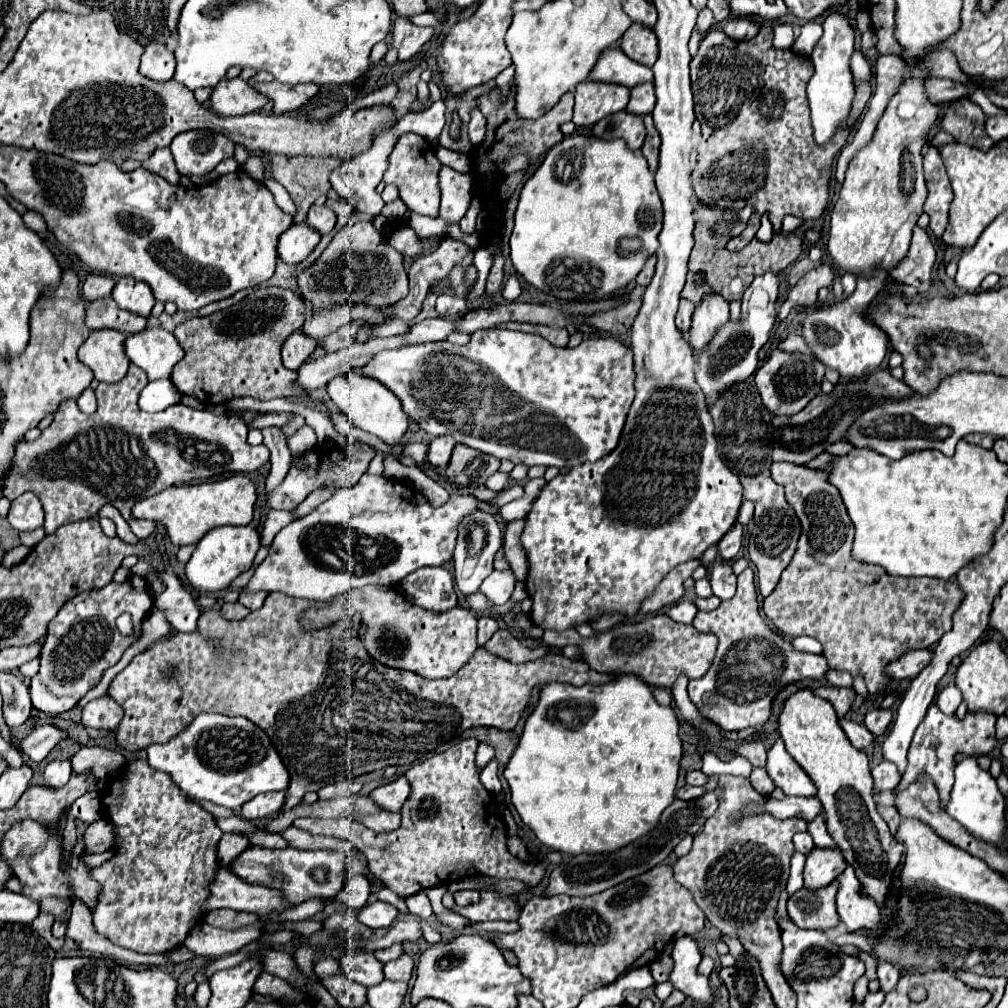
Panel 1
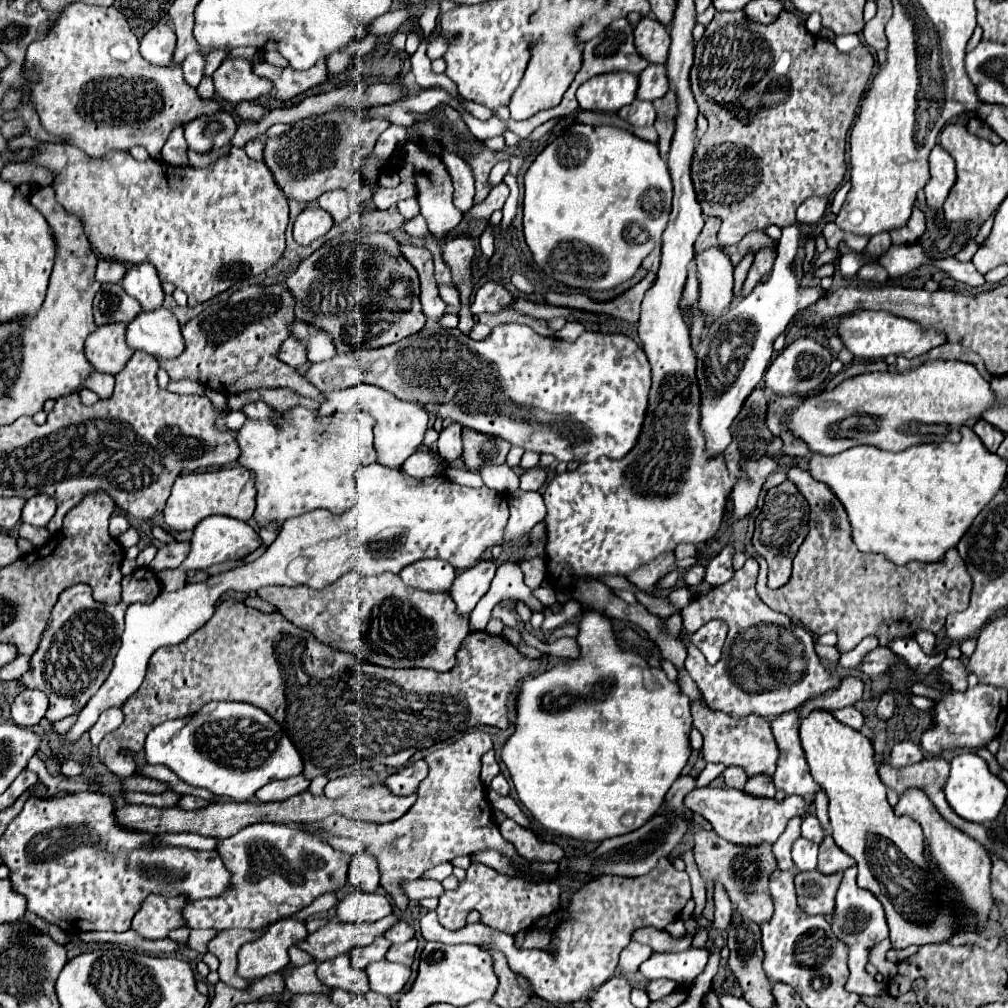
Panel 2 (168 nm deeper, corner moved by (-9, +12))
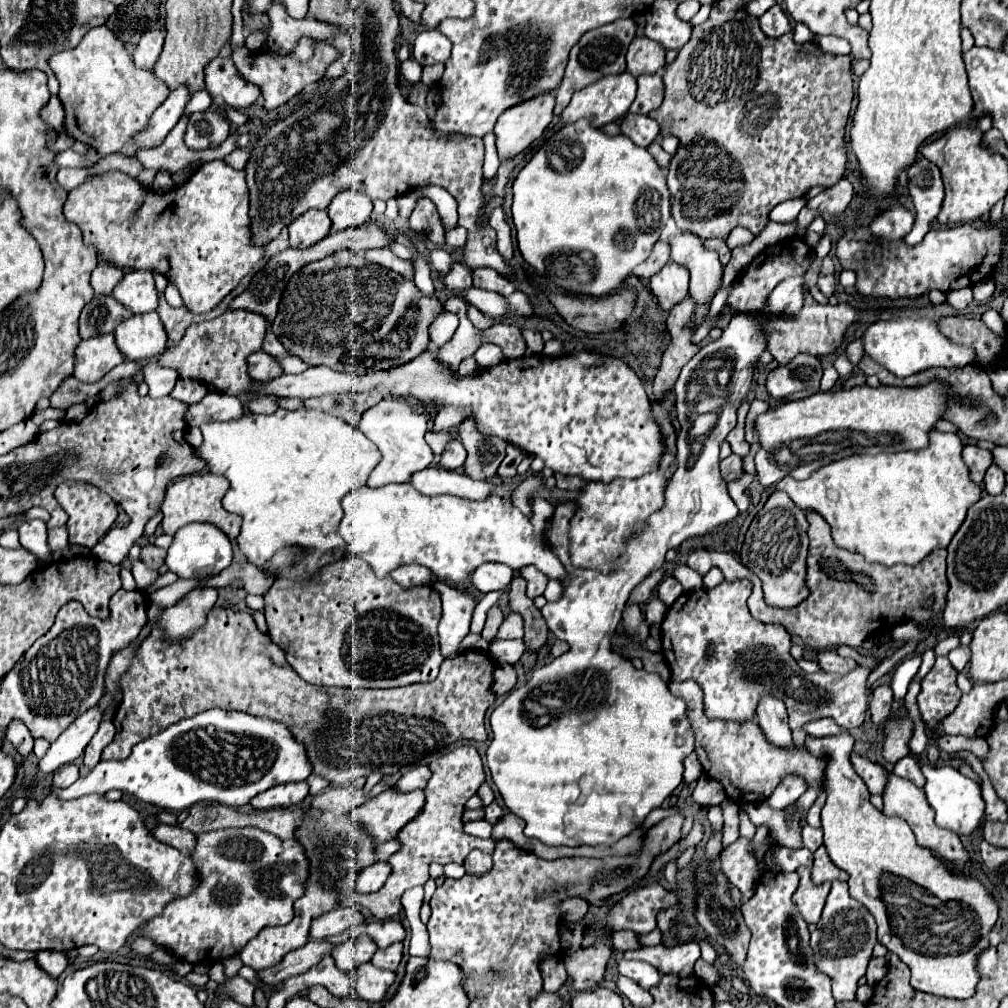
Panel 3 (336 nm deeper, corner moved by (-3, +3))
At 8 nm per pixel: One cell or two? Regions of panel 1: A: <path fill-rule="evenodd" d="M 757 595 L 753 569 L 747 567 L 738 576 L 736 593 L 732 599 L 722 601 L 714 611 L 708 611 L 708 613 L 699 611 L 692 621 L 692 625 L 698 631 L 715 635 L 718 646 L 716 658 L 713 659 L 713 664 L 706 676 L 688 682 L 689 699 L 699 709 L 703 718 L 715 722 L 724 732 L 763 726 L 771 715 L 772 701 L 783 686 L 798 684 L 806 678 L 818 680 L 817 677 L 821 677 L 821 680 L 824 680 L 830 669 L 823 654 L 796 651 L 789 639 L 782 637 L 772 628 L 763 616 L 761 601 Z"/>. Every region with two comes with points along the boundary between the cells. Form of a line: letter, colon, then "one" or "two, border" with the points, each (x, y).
A: one

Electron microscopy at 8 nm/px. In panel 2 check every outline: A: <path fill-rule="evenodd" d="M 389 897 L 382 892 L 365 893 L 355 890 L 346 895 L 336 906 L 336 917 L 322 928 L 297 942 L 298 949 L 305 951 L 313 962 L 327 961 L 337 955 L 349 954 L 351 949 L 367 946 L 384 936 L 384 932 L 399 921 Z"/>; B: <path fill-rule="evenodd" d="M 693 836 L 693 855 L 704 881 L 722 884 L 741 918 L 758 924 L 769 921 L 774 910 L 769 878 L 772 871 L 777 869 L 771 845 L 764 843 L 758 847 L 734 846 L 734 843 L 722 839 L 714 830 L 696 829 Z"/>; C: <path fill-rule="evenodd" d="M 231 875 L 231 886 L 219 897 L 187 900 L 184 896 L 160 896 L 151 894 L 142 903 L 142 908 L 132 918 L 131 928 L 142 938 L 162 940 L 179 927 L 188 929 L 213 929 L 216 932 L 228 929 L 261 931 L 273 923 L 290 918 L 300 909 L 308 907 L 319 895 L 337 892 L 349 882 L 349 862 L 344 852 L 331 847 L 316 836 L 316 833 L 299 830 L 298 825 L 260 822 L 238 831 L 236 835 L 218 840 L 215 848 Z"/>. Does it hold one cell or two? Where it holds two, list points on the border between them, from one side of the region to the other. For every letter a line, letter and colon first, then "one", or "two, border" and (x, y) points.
A: two, border (394, 913), (387, 914), (371, 922), (342, 922), (334, 919)
B: one
C: two, border (187, 900), (180, 909), (181, 918), (185, 925)

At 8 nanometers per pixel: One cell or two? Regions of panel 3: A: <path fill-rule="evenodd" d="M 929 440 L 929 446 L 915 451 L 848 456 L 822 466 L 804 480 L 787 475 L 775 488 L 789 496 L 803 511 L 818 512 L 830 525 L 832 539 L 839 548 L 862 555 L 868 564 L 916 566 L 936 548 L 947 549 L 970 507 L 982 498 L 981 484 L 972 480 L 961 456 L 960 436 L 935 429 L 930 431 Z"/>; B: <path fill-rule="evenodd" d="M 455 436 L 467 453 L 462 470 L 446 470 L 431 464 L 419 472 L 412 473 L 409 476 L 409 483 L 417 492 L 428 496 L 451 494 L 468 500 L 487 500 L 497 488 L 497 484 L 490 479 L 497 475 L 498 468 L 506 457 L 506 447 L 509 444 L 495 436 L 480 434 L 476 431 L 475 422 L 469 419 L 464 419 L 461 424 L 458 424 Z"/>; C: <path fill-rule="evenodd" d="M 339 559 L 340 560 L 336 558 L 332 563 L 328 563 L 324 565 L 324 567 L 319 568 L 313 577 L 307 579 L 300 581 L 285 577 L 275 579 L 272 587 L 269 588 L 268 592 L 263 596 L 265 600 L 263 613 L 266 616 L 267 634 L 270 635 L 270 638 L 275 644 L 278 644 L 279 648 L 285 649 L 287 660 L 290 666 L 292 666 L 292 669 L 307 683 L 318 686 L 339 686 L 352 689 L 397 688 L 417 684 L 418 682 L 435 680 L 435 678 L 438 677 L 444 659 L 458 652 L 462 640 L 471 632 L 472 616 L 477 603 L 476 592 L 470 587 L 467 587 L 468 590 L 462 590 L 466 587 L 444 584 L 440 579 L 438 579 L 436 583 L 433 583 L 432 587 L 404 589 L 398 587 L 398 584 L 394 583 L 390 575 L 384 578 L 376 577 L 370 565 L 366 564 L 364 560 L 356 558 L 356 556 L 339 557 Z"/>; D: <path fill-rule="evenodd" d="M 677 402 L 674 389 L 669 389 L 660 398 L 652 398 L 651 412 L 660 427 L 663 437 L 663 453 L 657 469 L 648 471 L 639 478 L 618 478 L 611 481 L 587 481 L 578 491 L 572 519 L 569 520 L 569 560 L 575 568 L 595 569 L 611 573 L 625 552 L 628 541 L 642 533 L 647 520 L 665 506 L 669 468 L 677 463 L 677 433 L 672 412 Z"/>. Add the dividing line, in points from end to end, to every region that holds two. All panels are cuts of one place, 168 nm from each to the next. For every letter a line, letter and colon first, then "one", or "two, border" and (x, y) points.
A: one
B: two, border (461, 471), (474, 479), (489, 480)
C: two, border (431, 587), (440, 599), (437, 635), (439, 649), (445, 658)
D: one

